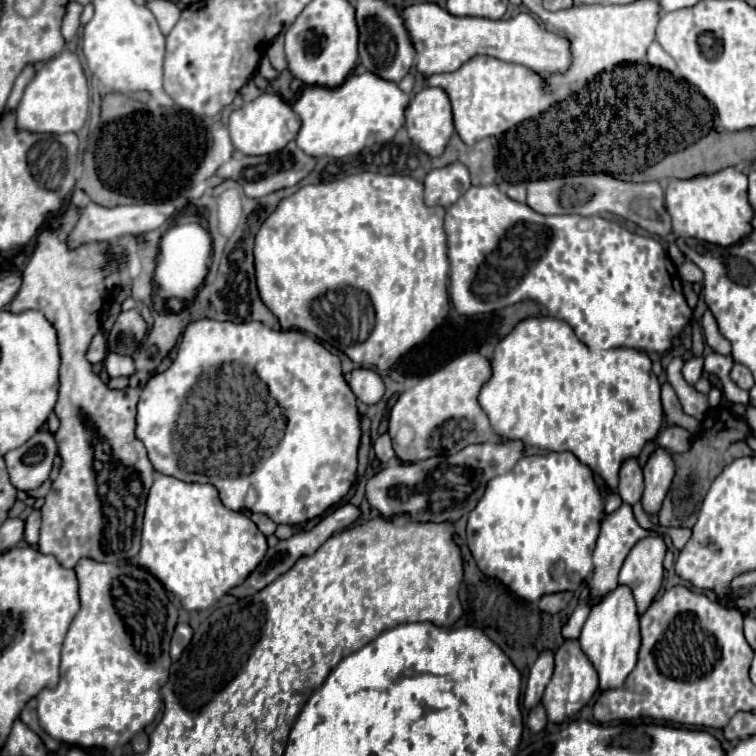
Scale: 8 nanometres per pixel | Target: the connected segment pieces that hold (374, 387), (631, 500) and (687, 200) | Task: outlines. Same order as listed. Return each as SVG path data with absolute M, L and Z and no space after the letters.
M355 369L351 373L349 387L357 395L357 399L363 401L365 405L379 403L383 393L385 393L385 385L383 385L381 377L371 369Z
M627 459L619 473L619 487L617 493L621 495L623 503L635 505L641 499L643 493L643 471L637 463L637 459Z
M725 167L713 175L697 175L691 179L671 179L665 191L665 209L671 217L671 231L675 237L693 237L719 247L731 247L741 243L741 239L745 239L753 231L751 219L755 211L747 197L747 175L737 167Z

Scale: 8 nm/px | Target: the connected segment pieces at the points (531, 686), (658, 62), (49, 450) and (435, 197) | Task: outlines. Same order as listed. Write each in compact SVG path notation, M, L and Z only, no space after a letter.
M543 651L539 655L539 659L535 661L535 665L531 667L531 671L529 671L525 699L523 699L525 709L531 709L541 701L543 691L545 691L549 679L551 679L551 675L553 675L553 653L551 651Z
M653 41L653 43L649 45L649 51L647 51L645 59L647 59L647 63L653 65L653 67L661 67L661 69L665 69L665 71L675 71L675 69L671 69L671 67L675 67L673 57L671 57L669 53L665 53L663 47L661 47L657 41Z
M47 429L37 431L27 443L5 455L9 479L15 489L33 491L49 479L57 443Z
M455 161L443 169L433 169L425 177L425 205L453 205L471 187L469 171L463 163Z

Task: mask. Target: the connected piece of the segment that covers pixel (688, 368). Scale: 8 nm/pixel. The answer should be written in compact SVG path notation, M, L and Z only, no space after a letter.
M695 357L683 365L683 377L689 385L695 385L703 373L703 357Z

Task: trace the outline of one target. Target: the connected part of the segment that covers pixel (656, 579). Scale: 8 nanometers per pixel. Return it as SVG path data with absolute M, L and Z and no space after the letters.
M661 537L641 539L629 551L619 571L619 585L625 585L633 591L639 615L647 611L661 587L665 549L667 547Z

